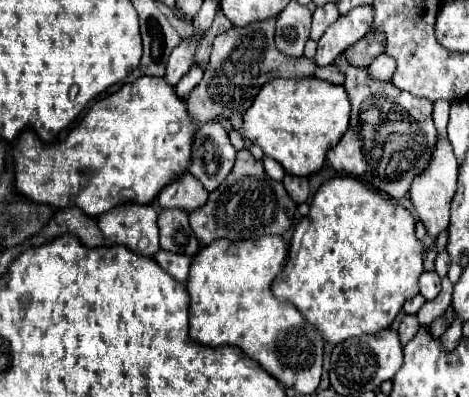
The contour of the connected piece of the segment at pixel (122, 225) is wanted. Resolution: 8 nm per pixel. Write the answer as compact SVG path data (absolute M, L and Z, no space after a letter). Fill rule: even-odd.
M119 206L97 218L103 246L123 244L139 256L159 250L157 210L153 206Z

